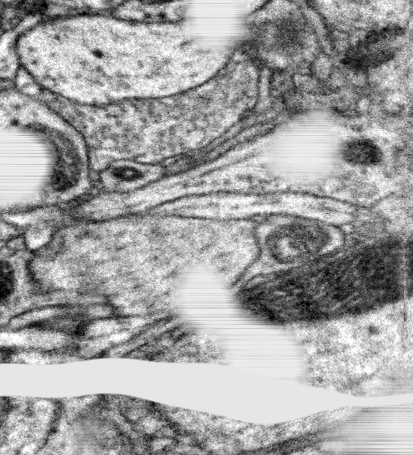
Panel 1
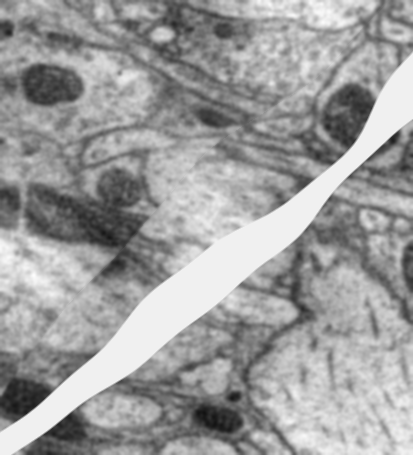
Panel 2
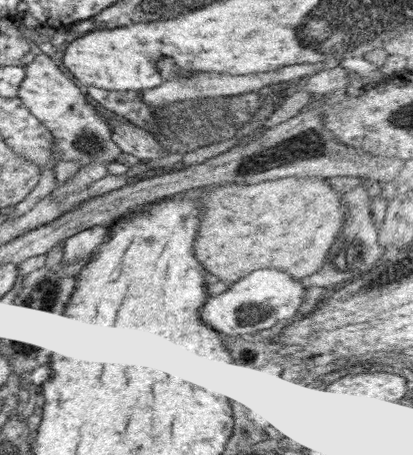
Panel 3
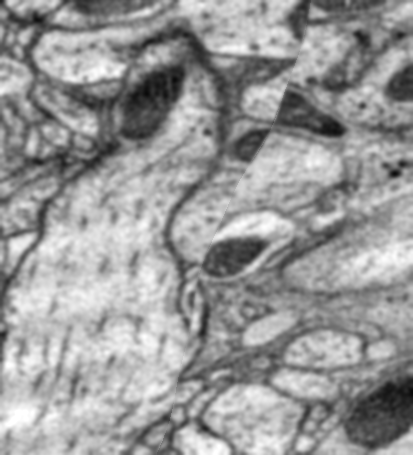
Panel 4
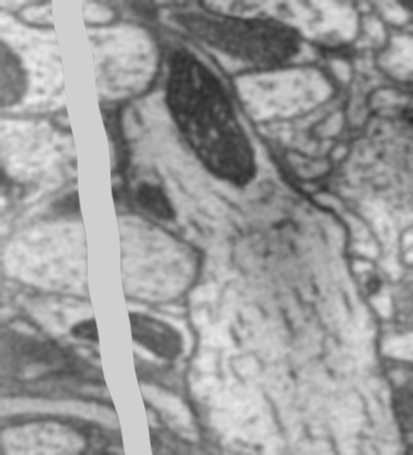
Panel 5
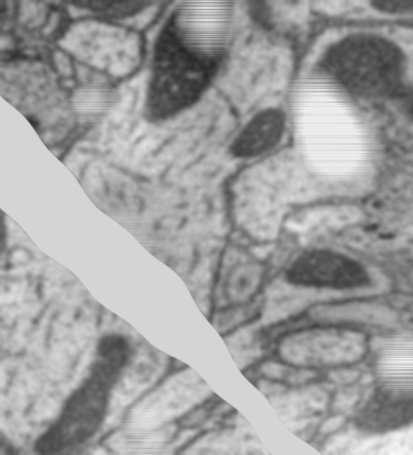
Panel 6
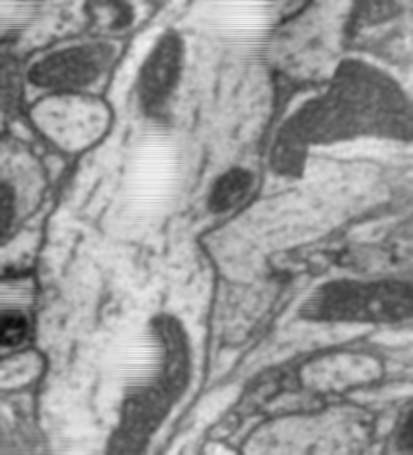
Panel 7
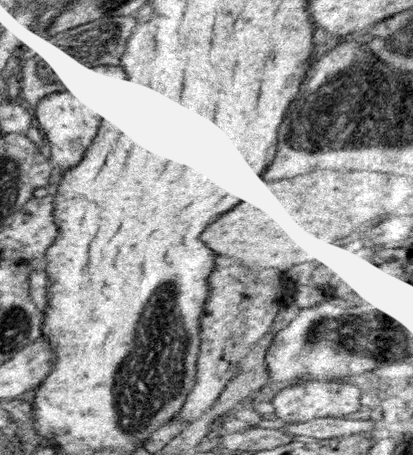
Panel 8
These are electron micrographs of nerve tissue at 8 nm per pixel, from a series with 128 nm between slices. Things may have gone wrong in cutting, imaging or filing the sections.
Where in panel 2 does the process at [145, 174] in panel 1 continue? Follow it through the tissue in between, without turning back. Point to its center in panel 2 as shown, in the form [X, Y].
[284, 127]

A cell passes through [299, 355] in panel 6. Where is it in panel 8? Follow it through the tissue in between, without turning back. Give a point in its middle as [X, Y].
[308, 400]

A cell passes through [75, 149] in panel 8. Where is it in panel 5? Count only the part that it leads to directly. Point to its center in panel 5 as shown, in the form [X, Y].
[286, 93]

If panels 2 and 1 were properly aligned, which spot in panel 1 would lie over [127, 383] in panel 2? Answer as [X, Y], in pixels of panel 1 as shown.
[288, 434]

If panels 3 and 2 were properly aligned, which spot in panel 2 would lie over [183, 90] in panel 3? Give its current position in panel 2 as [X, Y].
[273, 34]

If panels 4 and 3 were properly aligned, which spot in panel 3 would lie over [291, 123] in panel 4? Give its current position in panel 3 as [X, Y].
[317, 160]

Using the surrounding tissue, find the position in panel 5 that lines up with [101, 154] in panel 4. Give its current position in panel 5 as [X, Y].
[273, 189]

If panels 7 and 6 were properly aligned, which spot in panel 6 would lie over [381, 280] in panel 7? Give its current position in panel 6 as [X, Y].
[373, 256]

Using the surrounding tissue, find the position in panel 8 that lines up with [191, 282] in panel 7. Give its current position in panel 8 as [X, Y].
[189, 278]

